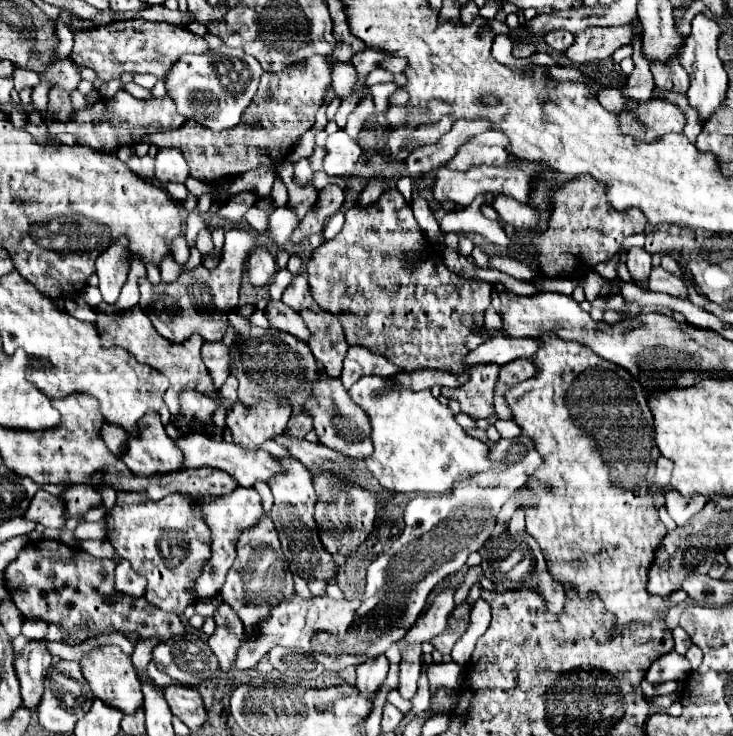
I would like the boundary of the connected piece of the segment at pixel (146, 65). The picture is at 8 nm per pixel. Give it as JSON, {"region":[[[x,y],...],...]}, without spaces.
{"region":[[[126,20],[110,22],[106,26],[96,26],[74,36],[72,60],[78,66],[96,70],[98,78],[108,82],[120,78],[124,72],[132,74],[154,74],[164,80],[168,70],[176,64],[182,54],[206,54],[208,44],[204,38],[192,34],[186,26],[174,26],[166,22],[146,22],[146,20]]]}

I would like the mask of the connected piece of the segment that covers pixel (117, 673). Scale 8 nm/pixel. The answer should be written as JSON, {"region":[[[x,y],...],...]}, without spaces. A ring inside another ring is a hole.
{"region":[[[102,646],[94,648],[88,656],[80,660],[82,674],[88,680],[94,698],[100,698],[104,704],[118,708],[122,714],[136,714],[138,710],[144,708],[144,694],[142,694],[142,684],[134,672],[132,658],[124,654],[118,646]]]}

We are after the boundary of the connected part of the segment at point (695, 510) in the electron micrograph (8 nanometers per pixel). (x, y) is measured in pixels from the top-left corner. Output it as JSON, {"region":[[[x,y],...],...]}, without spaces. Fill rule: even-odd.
{"region":[[[669,489],[666,492],[666,508],[678,526],[684,526],[694,514],[698,514],[704,508],[705,504],[706,499],[702,495],[686,502],[676,489]]]}

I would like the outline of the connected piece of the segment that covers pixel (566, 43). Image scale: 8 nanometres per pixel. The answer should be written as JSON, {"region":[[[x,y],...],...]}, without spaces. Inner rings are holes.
{"region":[[[550,32],[544,36],[544,42],[550,46],[550,48],[570,48],[574,44],[574,34],[568,34],[569,32]]]}

